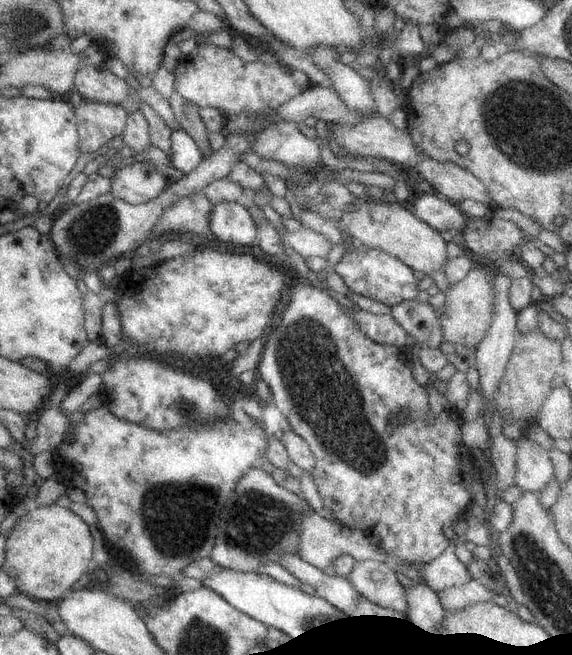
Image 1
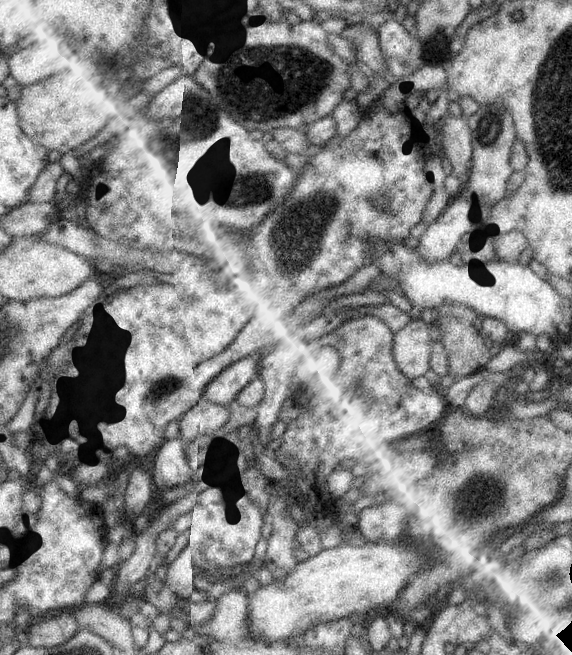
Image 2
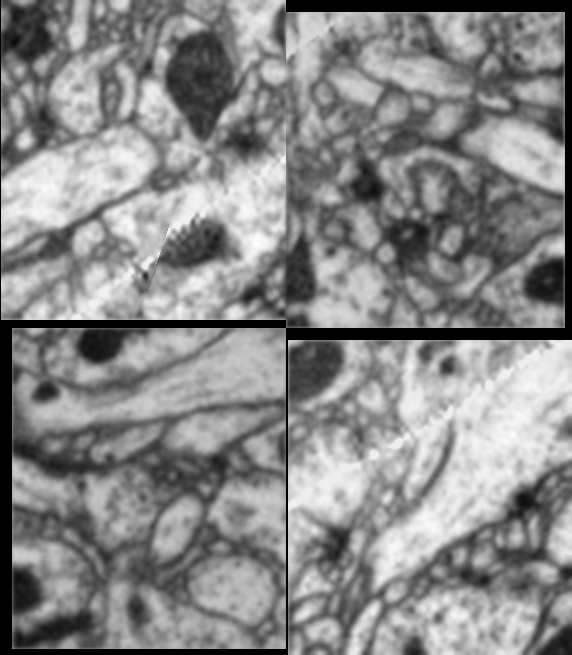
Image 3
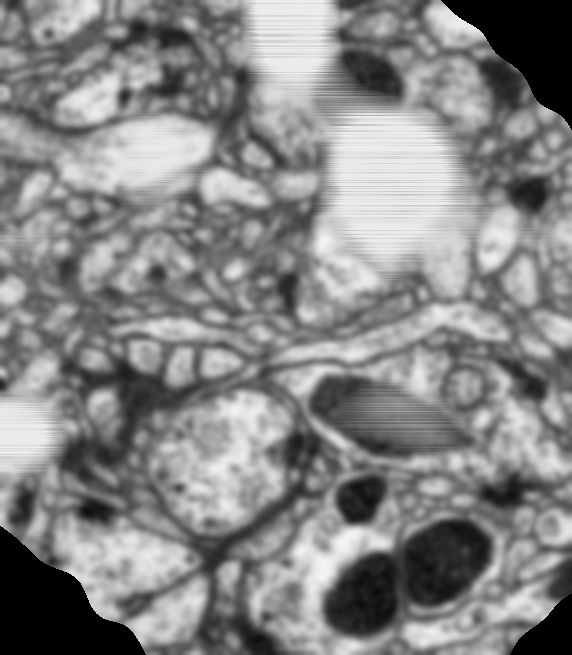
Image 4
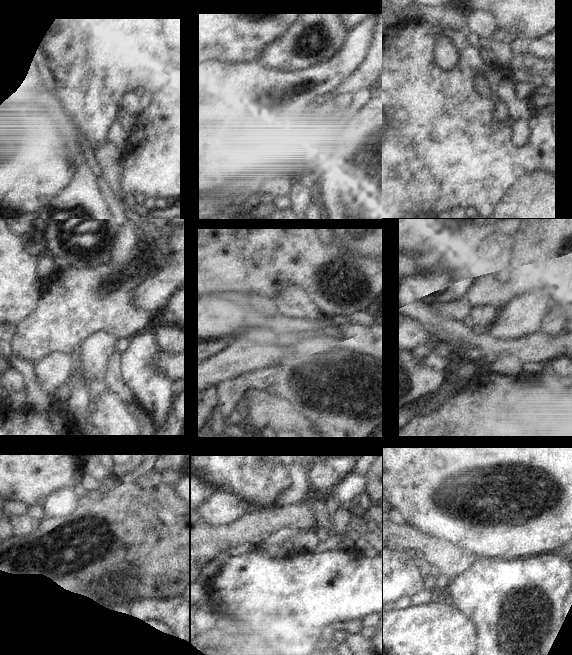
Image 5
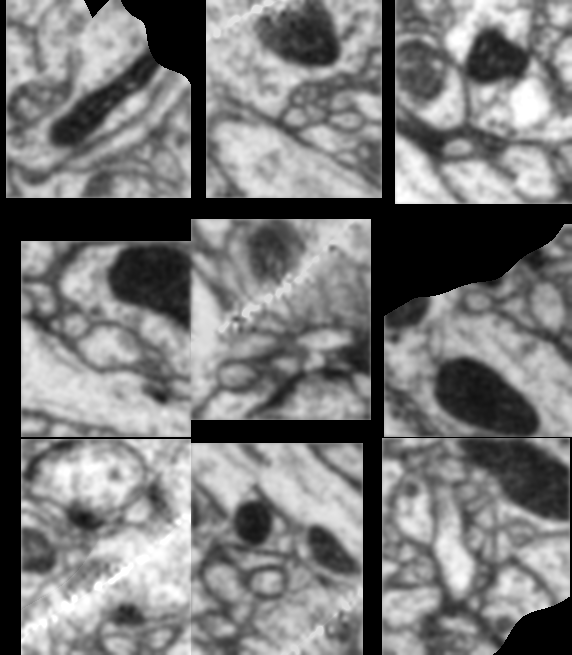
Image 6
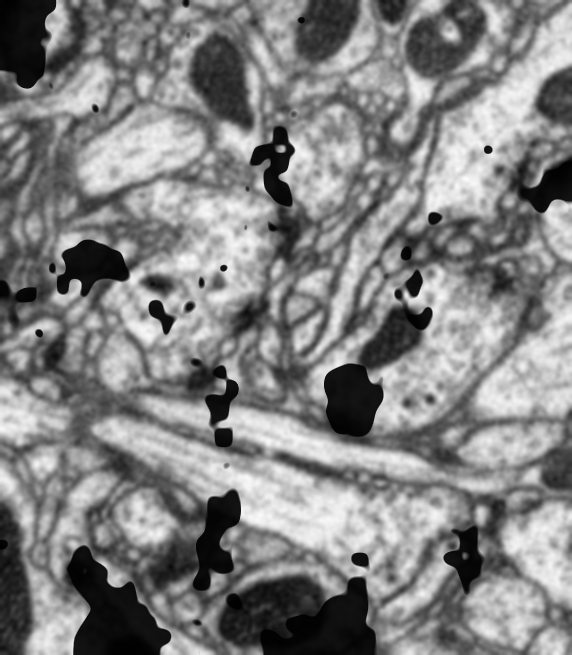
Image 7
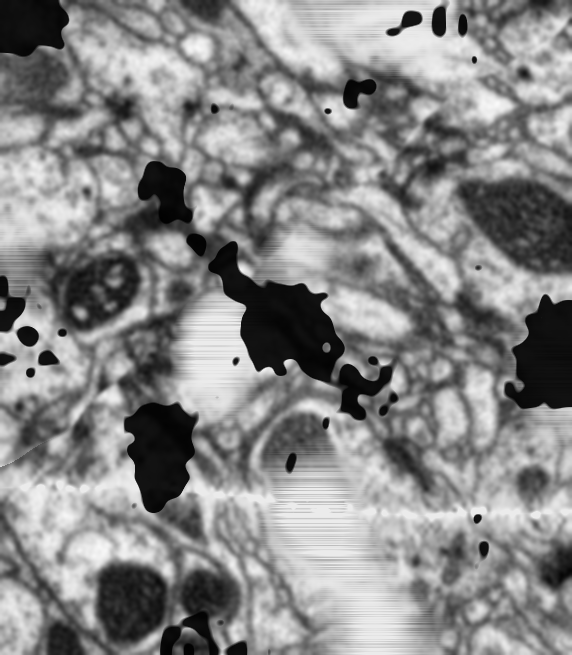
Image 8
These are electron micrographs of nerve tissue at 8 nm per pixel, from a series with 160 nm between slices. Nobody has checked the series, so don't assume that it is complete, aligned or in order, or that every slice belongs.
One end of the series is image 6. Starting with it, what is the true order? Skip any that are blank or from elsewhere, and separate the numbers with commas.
6, 3, 7, 2, 4, 1, 8, 5

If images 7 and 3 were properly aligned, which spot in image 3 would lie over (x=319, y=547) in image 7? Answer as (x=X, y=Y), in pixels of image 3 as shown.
(x=58, y=521)

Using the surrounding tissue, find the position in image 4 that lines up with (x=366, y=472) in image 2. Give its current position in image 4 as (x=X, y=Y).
(x=281, y=206)

